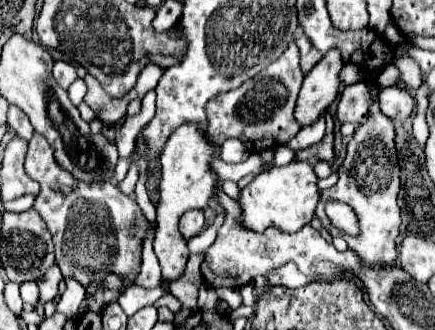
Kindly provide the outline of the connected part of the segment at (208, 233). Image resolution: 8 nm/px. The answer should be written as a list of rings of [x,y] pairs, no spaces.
[[[223,212],[217,214],[213,226],[205,226],[201,234],[197,234],[193,240],[189,240],[189,250],[191,250],[193,254],[203,254],[203,252],[213,244],[215,234],[217,234],[217,228],[221,226],[221,222],[223,222]]]

